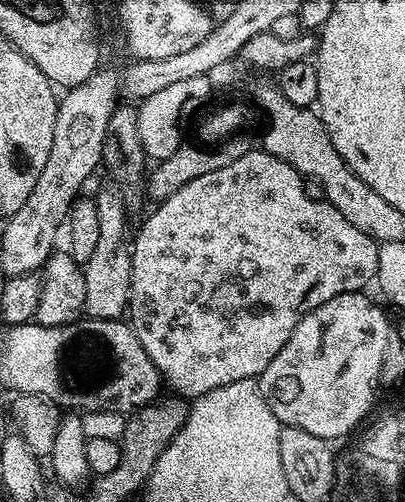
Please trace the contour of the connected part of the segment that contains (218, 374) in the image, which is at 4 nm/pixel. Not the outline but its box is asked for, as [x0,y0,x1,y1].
[129,150,380,398]

